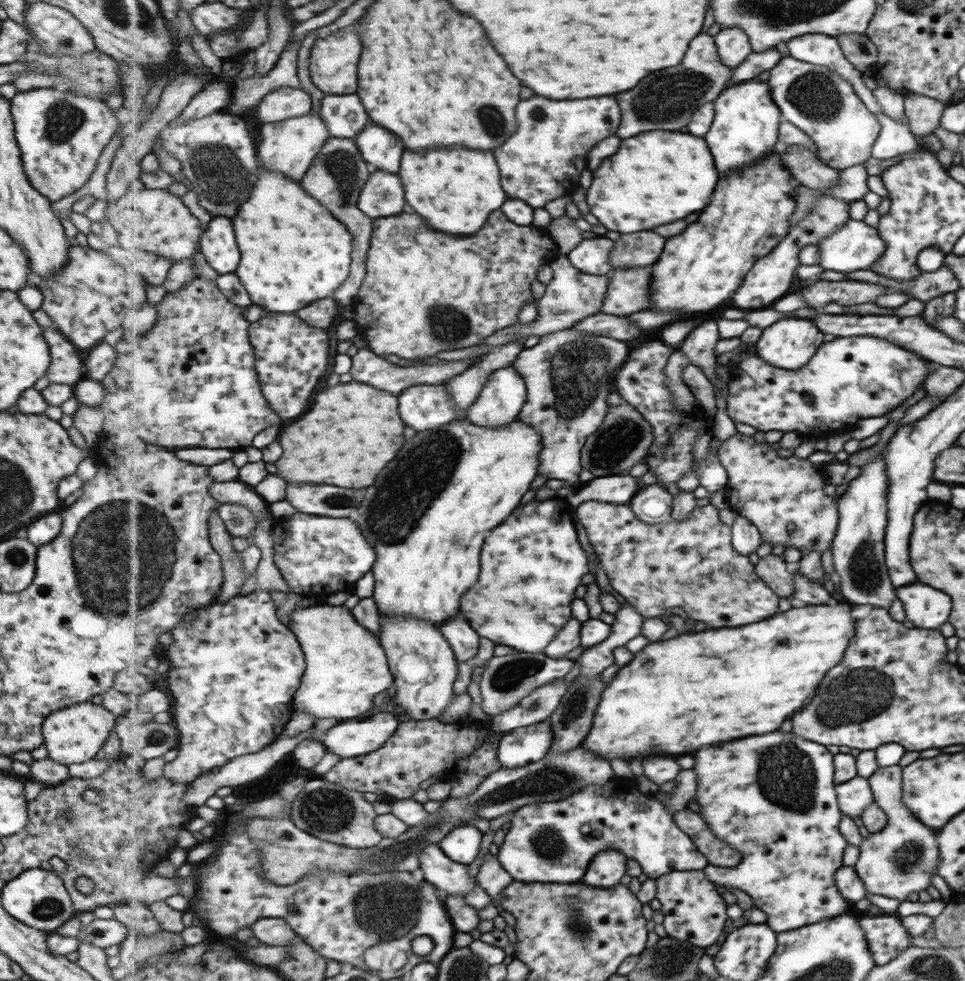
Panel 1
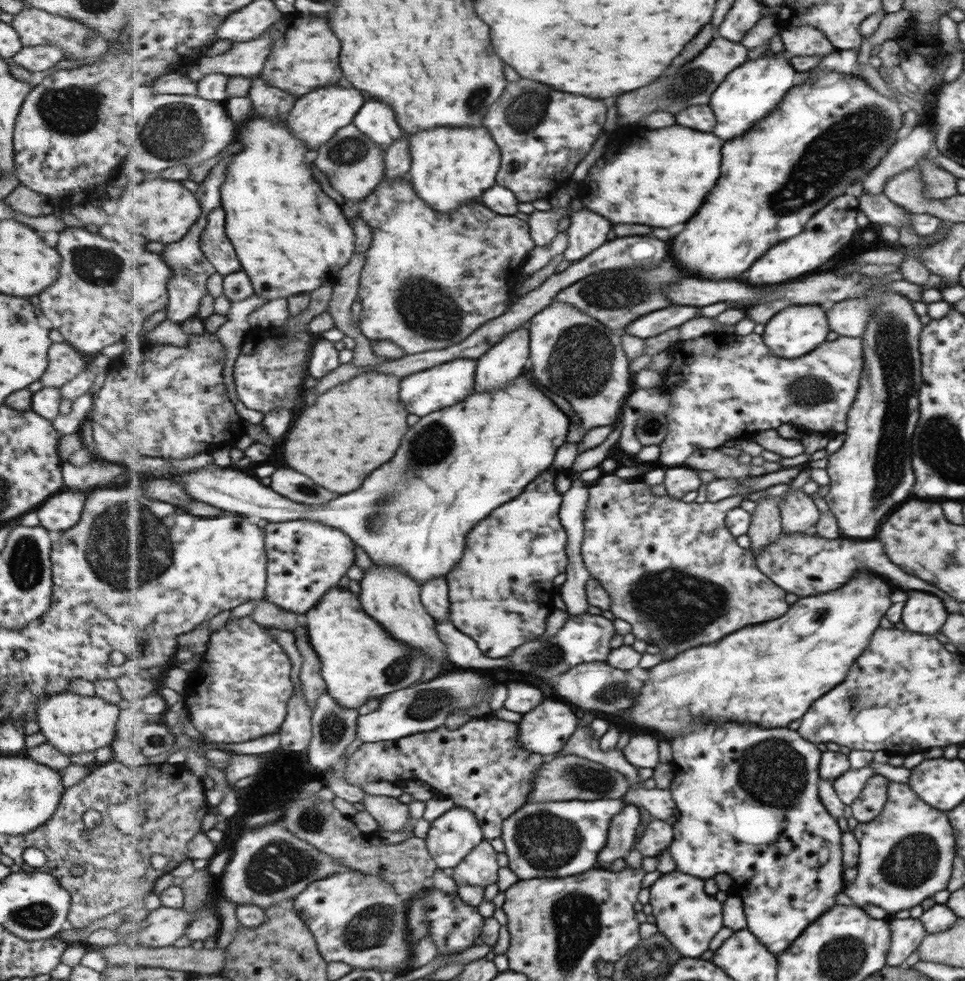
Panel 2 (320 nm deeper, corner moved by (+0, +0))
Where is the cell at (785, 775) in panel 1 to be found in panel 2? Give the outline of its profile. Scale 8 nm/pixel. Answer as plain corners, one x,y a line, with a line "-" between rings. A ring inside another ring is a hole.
725,722
725,724
693,724
687,734
680,734
677,738
669,740
673,752
673,764
676,777
672,782
670,791
678,806
678,817
674,825
674,841
670,851
675,859
678,870
685,874
691,874
699,878
710,879
717,874
730,875
735,884
741,890
739,896
744,900
744,909
748,918
748,929
759,938
767,948
777,957
789,950
793,940
807,928
820,914
832,908
833,896
841,892
843,880
841,880
841,851
839,848
839,828
835,824
832,815
828,813
820,801
817,792
818,762
822,752
816,746
803,740
800,734
789,728
777,728
777,730
765,730
755,724
739,724
739,722

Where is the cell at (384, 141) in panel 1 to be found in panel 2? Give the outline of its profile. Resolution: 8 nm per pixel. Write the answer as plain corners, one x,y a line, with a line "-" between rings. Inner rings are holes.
367,100
356,114
354,123
363,134
367,134
381,148
391,148
397,140
405,138
400,124
397,124
393,108
377,100

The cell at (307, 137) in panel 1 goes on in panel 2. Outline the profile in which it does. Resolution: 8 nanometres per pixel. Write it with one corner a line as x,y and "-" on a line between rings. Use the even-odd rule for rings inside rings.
347,83
315,89
296,100
293,110
286,116
287,128
293,131
299,140
303,140
307,148
313,150
315,154
321,146
325,146
336,137
337,131
353,124
356,114
366,103
367,98
363,94
365,93
362,90
347,86

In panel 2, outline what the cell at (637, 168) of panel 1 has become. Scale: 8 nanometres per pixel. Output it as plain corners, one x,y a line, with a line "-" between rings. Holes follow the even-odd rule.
669,126
661,130
639,130
639,140
635,144
623,146
619,150
611,148
595,168
589,172
587,182
582,183
579,199
584,208
597,210
597,214
609,218
613,224
649,224
655,228
671,228
675,224
689,222
697,210
703,206
707,194
715,188
721,178
721,148
725,140
715,134
699,132
685,126

